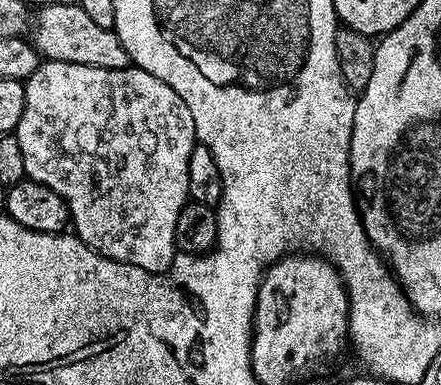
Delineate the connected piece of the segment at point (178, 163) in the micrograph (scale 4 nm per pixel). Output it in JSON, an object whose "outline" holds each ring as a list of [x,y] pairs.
{"outline":[[[46,60],[38,65],[36,72],[32,72],[32,76],[27,78],[25,83],[24,112],[20,116],[20,124],[16,133],[20,140],[20,152],[24,152],[26,177],[31,178],[33,182],[39,182],[52,188],[52,192],[56,192],[65,200],[66,206],[70,210],[69,225],[78,239],[84,244],[88,244],[88,248],[117,262],[144,268],[144,272],[167,273],[170,265],[174,263],[176,253],[174,244],[176,220],[190,198],[188,156],[192,156],[192,148],[196,144],[196,139],[192,112],[188,112],[188,104],[184,104],[184,100],[180,100],[180,96],[176,96],[176,92],[172,92],[172,88],[168,88],[168,84],[164,84],[164,80],[156,80],[156,76],[137,68],[105,70],[104,68],[92,68],[88,64]]]}

